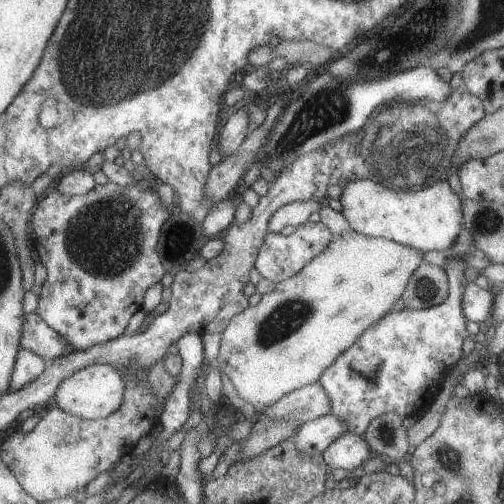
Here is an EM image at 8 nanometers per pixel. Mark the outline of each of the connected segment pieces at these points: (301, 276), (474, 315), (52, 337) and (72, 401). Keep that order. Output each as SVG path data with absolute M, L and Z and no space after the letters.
M325 204L318 214L319 220L331 231L327 247L297 274L274 284L274 289L261 295L255 306L247 305L239 314L232 316L220 334L220 349L215 362L221 372L227 374L235 392L253 406L263 404L266 407L295 389L317 383L323 370L331 366L339 354L365 332L365 328L379 322L381 316L391 311L391 306L400 299L411 274L423 263L425 252L385 238L359 234L349 228L340 212L333 211Z
M474 281L463 284L461 294L461 310L466 320L478 323L481 327L487 318L491 317L494 291L479 288Z
M33 310L26 314L21 346L37 352L47 362L74 351L73 346Z
M92 364L63 380L58 388L54 405L73 414L73 416L88 421L107 418L121 405L124 387L125 383L124 379L121 378L121 372L117 371L113 365Z

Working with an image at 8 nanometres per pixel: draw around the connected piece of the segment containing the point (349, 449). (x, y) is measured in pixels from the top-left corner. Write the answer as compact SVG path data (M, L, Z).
M349 431L343 432L322 452L322 458L325 464L335 470L343 468L349 472L361 466L364 460L367 460L373 452L369 444L365 442L362 435L354 435Z

